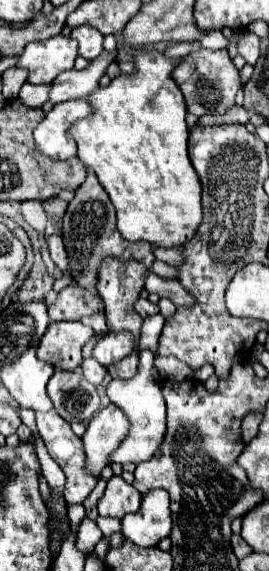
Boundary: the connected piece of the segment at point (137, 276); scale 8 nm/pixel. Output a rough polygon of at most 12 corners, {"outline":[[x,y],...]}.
{"outline":[[106,259],[98,273],[108,331],[130,331],[138,351],[142,317],[134,311],[142,263]]}

